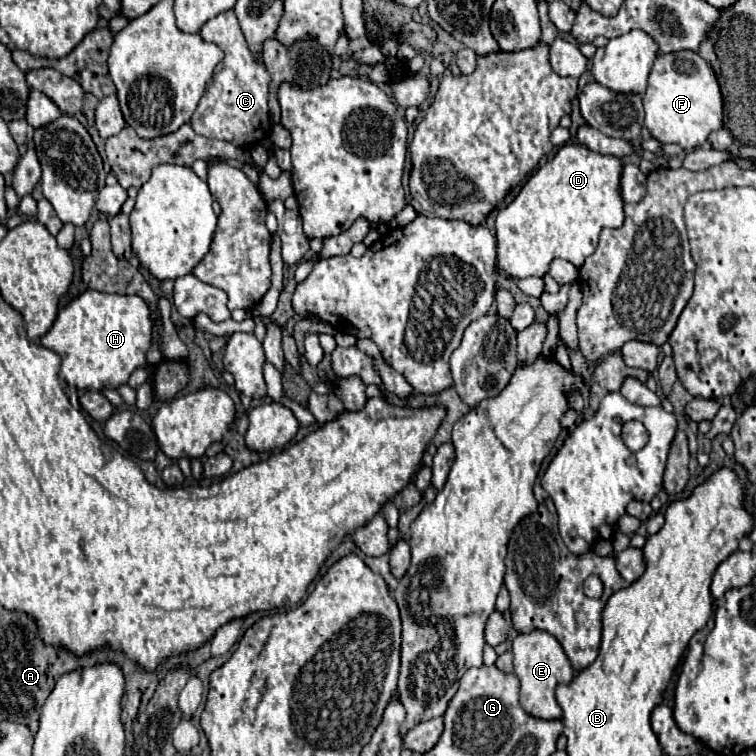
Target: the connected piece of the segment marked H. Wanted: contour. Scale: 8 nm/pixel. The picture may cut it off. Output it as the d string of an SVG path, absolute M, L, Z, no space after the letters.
M87 290L69 306L59 310L53 326L41 344L57 352L67 364L61 364L61 378L75 388L119 388L139 366L147 366L145 352L151 342L149 308L139 296L119 296Z

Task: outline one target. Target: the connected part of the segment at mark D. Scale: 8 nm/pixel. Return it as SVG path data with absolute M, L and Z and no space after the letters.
M565 144L553 160L537 168L531 178L525 182L521 192L513 198L511 204L499 210L497 214L497 268L509 278L543 278L549 272L555 258L573 262L577 268L597 250L599 234L603 228L619 228L623 224L623 200L619 196L619 176L621 162L615 156L603 156L591 152L581 144Z

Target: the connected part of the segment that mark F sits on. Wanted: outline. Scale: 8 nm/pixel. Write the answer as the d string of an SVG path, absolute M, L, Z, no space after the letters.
M673 52L659 54L649 74L649 86L643 96L645 128L651 136L665 144L679 144L685 152L691 152L707 142L707 136L723 126L723 99L713 68L697 52Z

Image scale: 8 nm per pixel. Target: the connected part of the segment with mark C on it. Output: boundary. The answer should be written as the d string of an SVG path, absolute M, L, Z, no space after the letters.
M229 10L225 14L211 18L209 22L205 22L199 34L205 42L217 44L225 52L225 58L215 68L215 74L211 80L213 88L209 86L205 96L199 100L199 106L197 106L199 116L195 116L191 122L193 130L201 136L215 136L215 130L219 130L219 134L223 132L225 140L233 142L235 146L241 146L241 144L251 146L261 142L263 136L269 136L269 130L271 130L269 108L267 108L269 76L263 64L251 58L245 36L239 28L239 22L235 20L235 12Z

